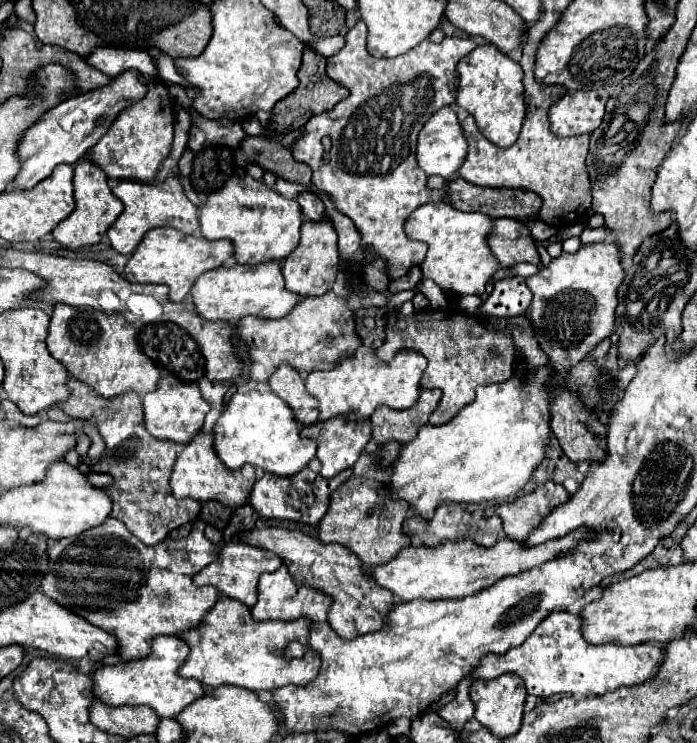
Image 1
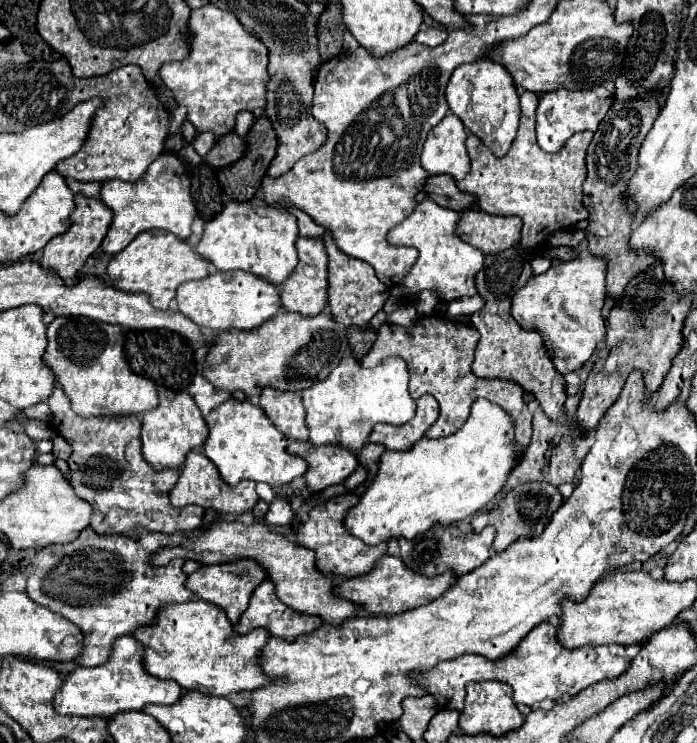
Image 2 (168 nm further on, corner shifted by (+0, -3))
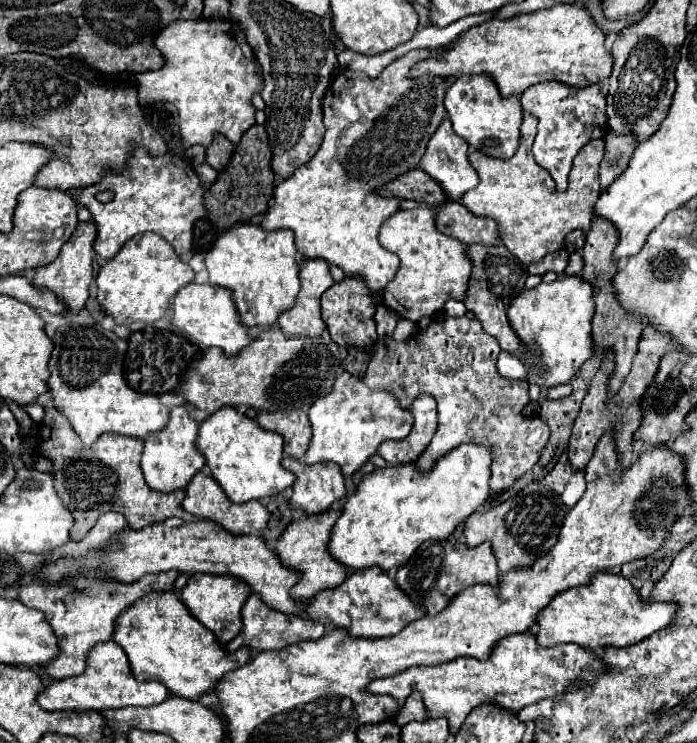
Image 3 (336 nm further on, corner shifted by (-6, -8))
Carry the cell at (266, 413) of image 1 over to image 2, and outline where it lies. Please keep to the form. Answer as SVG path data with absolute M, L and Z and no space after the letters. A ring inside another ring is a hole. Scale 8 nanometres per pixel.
M229 398L211 410L205 422L209 426L209 436L203 444L203 454L219 468L221 478L229 486L235 486L241 480L253 480L267 482L269 486L277 488L289 484L297 476L303 476L307 470L305 460L285 450L287 438L271 424L271 420L267 420L265 412L247 400L239 402Z

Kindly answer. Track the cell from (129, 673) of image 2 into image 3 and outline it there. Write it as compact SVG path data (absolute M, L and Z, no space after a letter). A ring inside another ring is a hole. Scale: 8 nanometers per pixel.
M105 641L89 653L87 671L79 677L67 677L61 681L53 681L39 693L37 701L47 711L103 711L103 709L121 709L129 705L149 707L159 705L169 697L169 689L155 681L137 681L131 673L125 651L115 641Z

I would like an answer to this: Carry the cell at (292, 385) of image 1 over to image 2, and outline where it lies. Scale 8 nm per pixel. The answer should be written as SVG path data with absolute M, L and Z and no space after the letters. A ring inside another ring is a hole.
M265 388L261 392L259 406L287 440L307 440L309 430L305 424L305 408L299 394Z

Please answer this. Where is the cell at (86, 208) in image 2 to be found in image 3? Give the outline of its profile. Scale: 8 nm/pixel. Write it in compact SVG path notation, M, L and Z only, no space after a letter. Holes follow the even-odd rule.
M87 221L87 223L79 223L75 233L71 235L71 241L67 241L61 249L61 253L57 255L57 259L51 265L41 265L33 277L33 283L37 287L45 287L51 289L59 295L59 299L63 299L71 313L77 313L87 297L89 297L89 285L93 279L93 269L91 269L91 261L93 261L93 243L95 243L95 221Z

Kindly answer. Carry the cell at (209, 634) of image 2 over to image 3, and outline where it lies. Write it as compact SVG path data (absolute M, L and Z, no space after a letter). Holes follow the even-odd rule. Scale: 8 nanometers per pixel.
M171 591L149 593L127 609L117 621L113 641L127 653L137 681L159 681L169 687L171 695L185 699L199 699L201 695L215 691L223 675L251 661L249 647L227 653L219 639L205 625L201 625L189 613L187 605Z

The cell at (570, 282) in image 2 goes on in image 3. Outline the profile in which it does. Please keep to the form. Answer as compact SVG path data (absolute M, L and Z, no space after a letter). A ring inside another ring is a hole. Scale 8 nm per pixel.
M561 275L553 283L539 283L515 297L507 317L521 341L535 351L535 357L527 363L529 383L555 387L569 383L577 375L581 365L595 353L595 339L591 337L593 313L593 285L579 275Z

